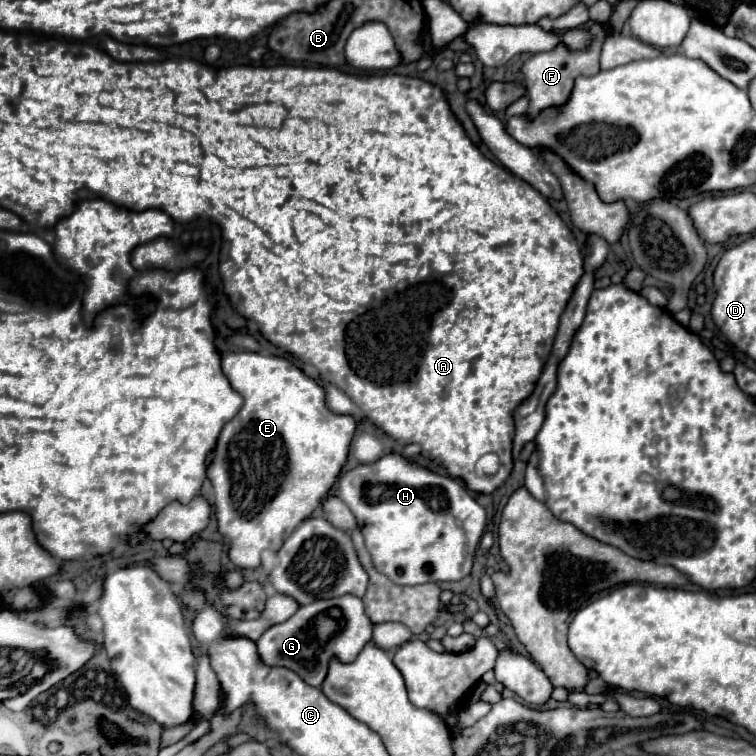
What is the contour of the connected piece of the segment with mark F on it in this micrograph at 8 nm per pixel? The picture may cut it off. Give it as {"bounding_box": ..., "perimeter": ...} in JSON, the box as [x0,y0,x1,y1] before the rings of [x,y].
{"bounding_box":[522,23,606,115],"perimeter":[[[592,23],[590,25],[590,31],[596,39],[596,43],[592,43],[590,51],[568,51],[564,49],[562,45],[552,49],[552,51],[544,51],[544,53],[536,53],[532,55],[522,71],[524,71],[524,81],[526,81],[526,87],[528,87],[528,97],[530,97],[530,109],[528,109],[528,115],[536,115],[536,111],[542,111],[544,107],[552,107],[552,105],[560,105],[560,103],[566,103],[570,91],[572,91],[572,83],[576,77],[580,75],[596,75],[600,71],[600,65],[598,65],[598,57],[600,57],[600,49],[602,49],[602,43],[606,39],[606,31],[600,23]]]}

